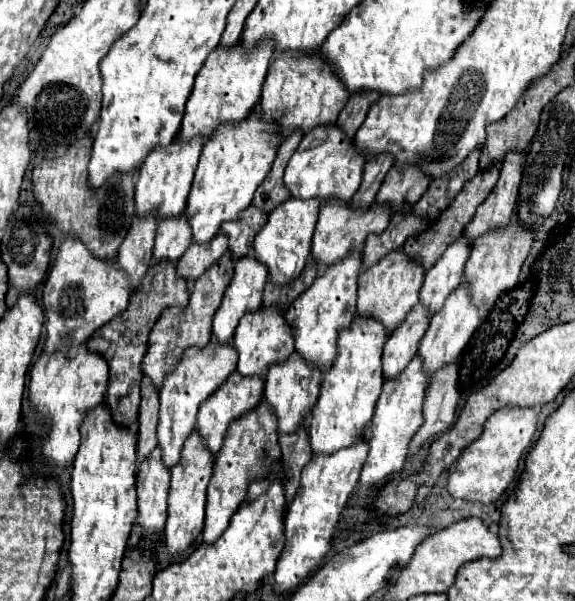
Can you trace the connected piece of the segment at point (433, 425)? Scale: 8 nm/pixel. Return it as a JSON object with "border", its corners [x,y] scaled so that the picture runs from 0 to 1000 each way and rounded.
{"border":[[[779,606],[758,616],[758,622],[751,622],[744,659],[737,669],[737,705],[717,729],[713,752],[727,752],[737,735],[776,719],[790,705],[797,662],[797,609]]]}

